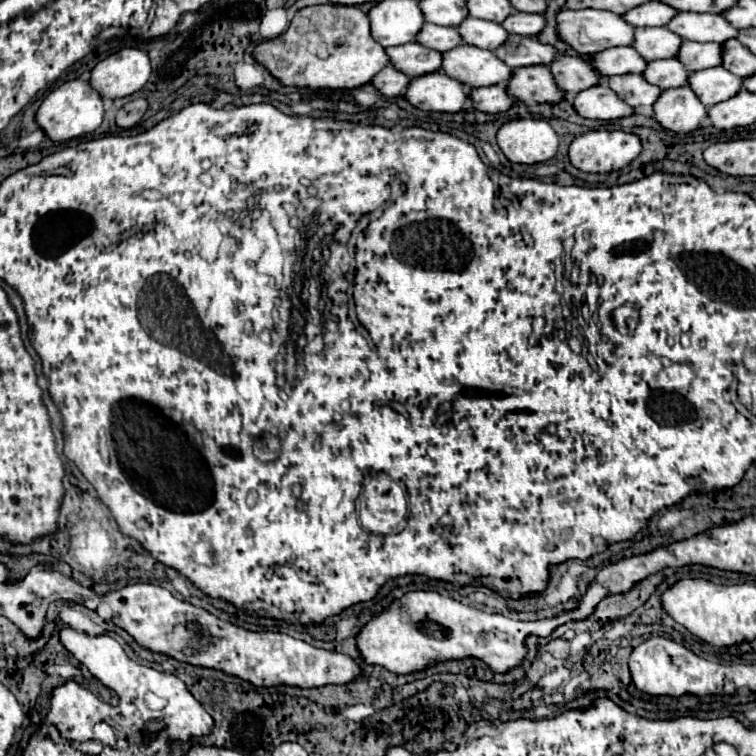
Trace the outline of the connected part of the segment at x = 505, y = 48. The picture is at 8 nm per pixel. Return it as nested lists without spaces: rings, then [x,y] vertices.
[[[510,35],[504,45],[496,49],[496,55],[510,67],[532,67],[532,65],[552,65],[558,57],[556,47],[540,43],[536,37]]]

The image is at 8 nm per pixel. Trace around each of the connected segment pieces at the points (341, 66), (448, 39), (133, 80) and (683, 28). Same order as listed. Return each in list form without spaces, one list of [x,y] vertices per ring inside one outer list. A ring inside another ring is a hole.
[[[332,3],[300,9],[294,15],[288,31],[256,45],[252,57],[262,63],[280,83],[310,89],[356,89],[372,83],[372,79],[390,65],[386,49],[370,35],[368,13],[358,7]],[[314,35],[318,35],[330,53],[326,59],[316,55],[316,43],[310,39]]]
[[[424,23],[418,39],[416,39],[420,45],[424,47],[430,47],[434,51],[450,51],[458,45],[464,43],[462,35],[458,33],[456,27],[440,27],[440,25],[434,25],[434,23]]]
[[[124,47],[92,69],[90,83],[104,99],[118,99],[140,91],[148,77],[148,53],[136,47]]]
[[[678,13],[670,23],[668,29],[680,35],[686,41],[716,41],[724,43],[738,35],[738,29],[728,23],[722,15],[712,13]]]

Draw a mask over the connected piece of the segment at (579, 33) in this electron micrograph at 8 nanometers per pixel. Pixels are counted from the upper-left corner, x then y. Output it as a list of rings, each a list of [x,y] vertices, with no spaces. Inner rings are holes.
[[[596,9],[560,11],[558,13],[558,33],[560,33],[560,39],[566,41],[580,55],[596,55],[610,47],[634,43],[634,27],[628,21],[624,21],[620,15],[612,15],[610,11],[596,11]]]

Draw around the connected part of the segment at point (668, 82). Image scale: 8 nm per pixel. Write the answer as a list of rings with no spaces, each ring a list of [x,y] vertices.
[[[660,59],[648,63],[646,71],[642,73],[648,83],[660,87],[660,89],[672,89],[672,87],[682,87],[688,83],[688,71],[680,59]]]

